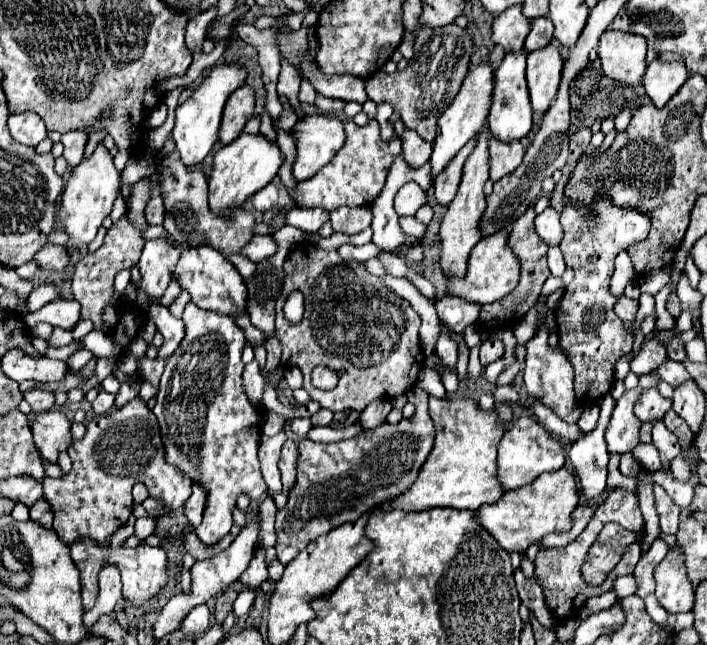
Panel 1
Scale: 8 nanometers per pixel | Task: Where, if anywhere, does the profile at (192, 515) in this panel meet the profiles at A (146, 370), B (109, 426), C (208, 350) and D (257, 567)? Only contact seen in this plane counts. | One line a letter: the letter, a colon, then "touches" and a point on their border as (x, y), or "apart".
A: apart
B: touches (189, 496)
C: touches (205, 502)
D: apart

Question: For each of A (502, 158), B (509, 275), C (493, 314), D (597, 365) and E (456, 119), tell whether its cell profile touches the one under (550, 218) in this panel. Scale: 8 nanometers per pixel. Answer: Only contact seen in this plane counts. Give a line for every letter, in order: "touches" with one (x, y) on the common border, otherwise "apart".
A: apart
B: apart
C: touches (538, 234)
D: touches (561, 228)
E: apart

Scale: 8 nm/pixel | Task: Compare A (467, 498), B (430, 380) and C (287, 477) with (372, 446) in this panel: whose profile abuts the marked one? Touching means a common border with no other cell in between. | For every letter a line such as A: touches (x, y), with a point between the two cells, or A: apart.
A: touches (426, 457)
B: touches (423, 388)
C: touches (295, 469)

